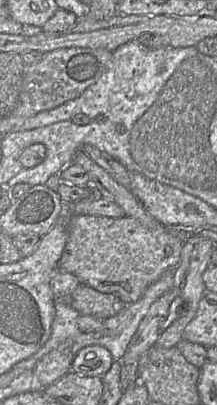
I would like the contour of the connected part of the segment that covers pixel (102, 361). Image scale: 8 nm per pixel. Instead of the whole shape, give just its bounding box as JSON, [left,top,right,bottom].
[71,345,112,378]

